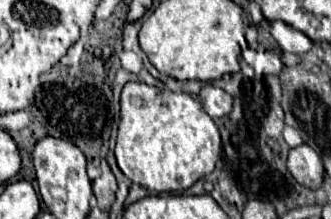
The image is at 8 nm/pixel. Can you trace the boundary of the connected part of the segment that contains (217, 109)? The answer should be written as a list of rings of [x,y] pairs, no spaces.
[[[209,83],[201,89],[199,99],[201,99],[205,111],[207,111],[213,119],[219,119],[219,117],[229,115],[231,107],[233,107],[233,97],[231,97],[229,93],[225,93],[223,89],[213,87],[213,85],[209,85]]]

